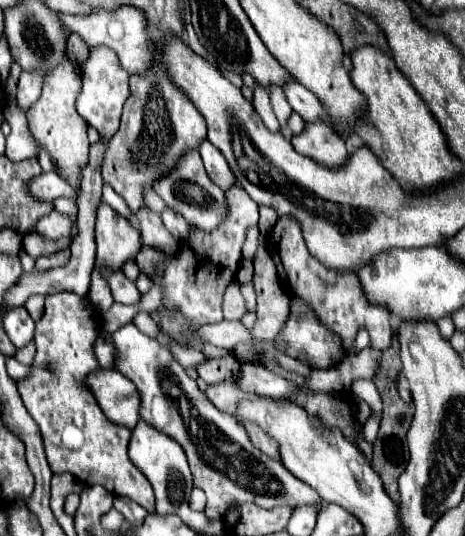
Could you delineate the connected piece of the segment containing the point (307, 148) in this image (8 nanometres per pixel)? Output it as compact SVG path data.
M320 121L308 123L300 135L292 135L292 145L298 153L308 155L328 169L340 169L348 161L344 139L340 139L328 125Z

